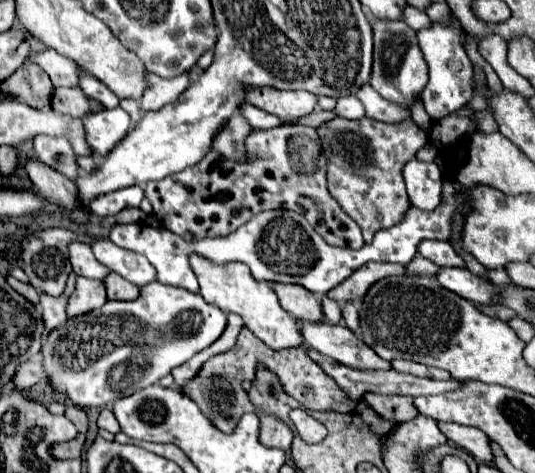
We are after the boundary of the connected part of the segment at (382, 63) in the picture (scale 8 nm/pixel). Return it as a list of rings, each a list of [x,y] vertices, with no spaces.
[[[373,21],[373,71],[369,85],[387,101],[413,109],[423,87],[427,85],[427,65],[417,45],[417,33],[405,21]]]

